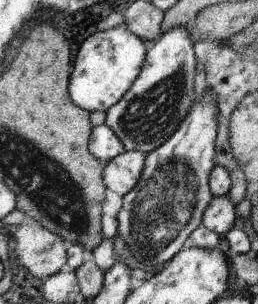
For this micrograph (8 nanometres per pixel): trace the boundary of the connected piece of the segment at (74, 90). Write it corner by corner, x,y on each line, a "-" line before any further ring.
125,22
116,28
90,36
78,50
75,70
71,76
70,89
76,106
81,106
88,112
106,112
122,100
128,89
135,84
143,70
146,56
145,42

